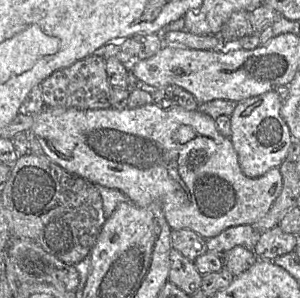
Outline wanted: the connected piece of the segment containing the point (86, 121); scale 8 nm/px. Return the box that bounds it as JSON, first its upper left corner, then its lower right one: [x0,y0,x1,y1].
[30,103,283,239]

